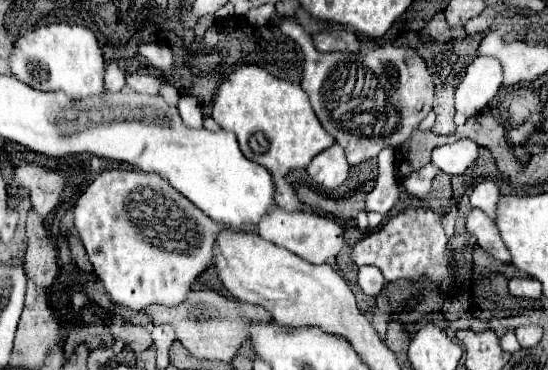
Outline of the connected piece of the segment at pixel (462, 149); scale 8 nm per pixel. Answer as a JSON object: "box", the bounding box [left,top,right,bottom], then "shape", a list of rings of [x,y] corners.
{"box":[431,138,477,174],"shape":[[[459,138],[453,144],[437,146],[431,152],[431,164],[447,174],[465,174],[477,160],[477,144],[469,138]]]}

